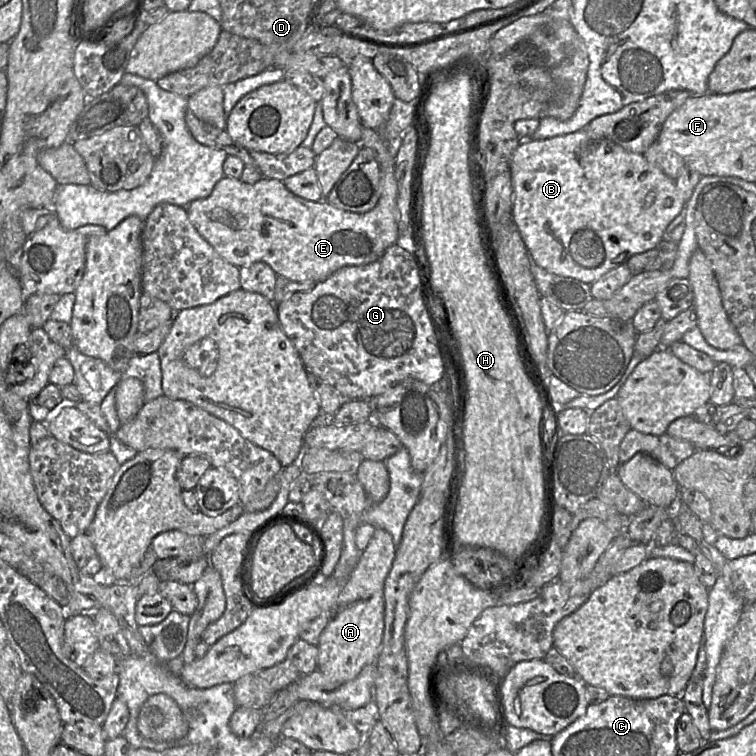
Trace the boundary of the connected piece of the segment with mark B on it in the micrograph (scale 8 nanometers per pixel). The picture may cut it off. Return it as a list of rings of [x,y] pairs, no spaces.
[[[584,129],[544,140],[521,139],[521,143],[511,157],[509,170],[513,188],[512,220],[532,261],[550,273],[575,278],[588,284],[592,284],[609,270],[625,263],[631,256],[656,248],[664,238],[666,227],[685,206],[685,201],[676,189],[675,180],[650,164],[643,154],[627,151],[606,138],[589,135]]]

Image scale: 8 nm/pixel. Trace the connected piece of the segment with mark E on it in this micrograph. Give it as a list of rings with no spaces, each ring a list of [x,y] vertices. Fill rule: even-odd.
[[[380,166],[380,198],[377,205],[366,213],[354,213],[337,208],[327,200],[309,201],[292,193],[283,181],[262,178],[249,184],[225,175],[210,196],[191,202],[187,207],[189,221],[199,234],[229,263],[237,267],[264,262],[278,276],[296,282],[322,282],[345,266],[360,266],[378,260],[399,237],[395,220],[397,183],[394,166]]]

